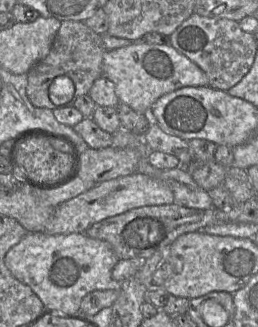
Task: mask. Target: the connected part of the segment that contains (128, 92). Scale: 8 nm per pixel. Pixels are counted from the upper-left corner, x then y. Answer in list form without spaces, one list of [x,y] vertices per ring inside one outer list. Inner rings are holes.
[[[133,42],[131,45],[106,51],[103,56],[102,76],[113,82],[119,104],[126,104],[140,114],[149,114],[151,106],[161,96],[183,87],[206,87],[206,74],[191,60],[178,53],[170,45]]]

